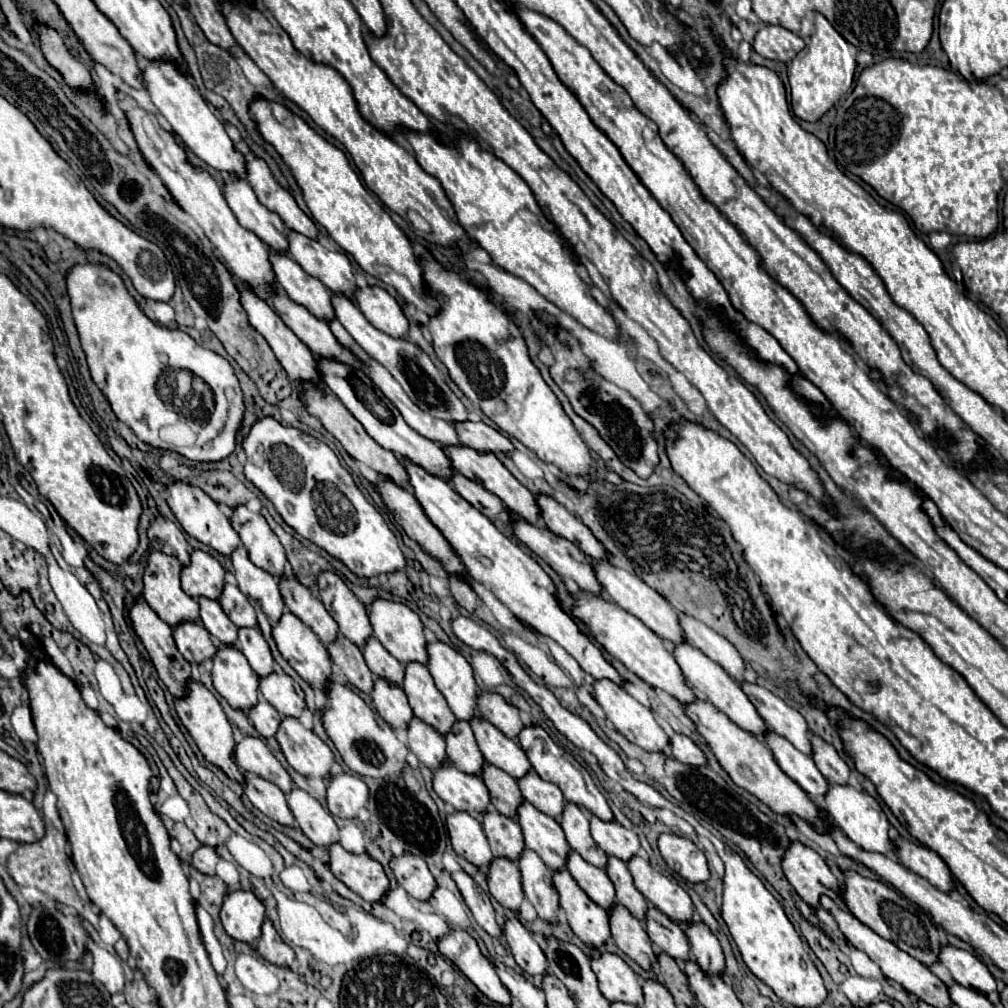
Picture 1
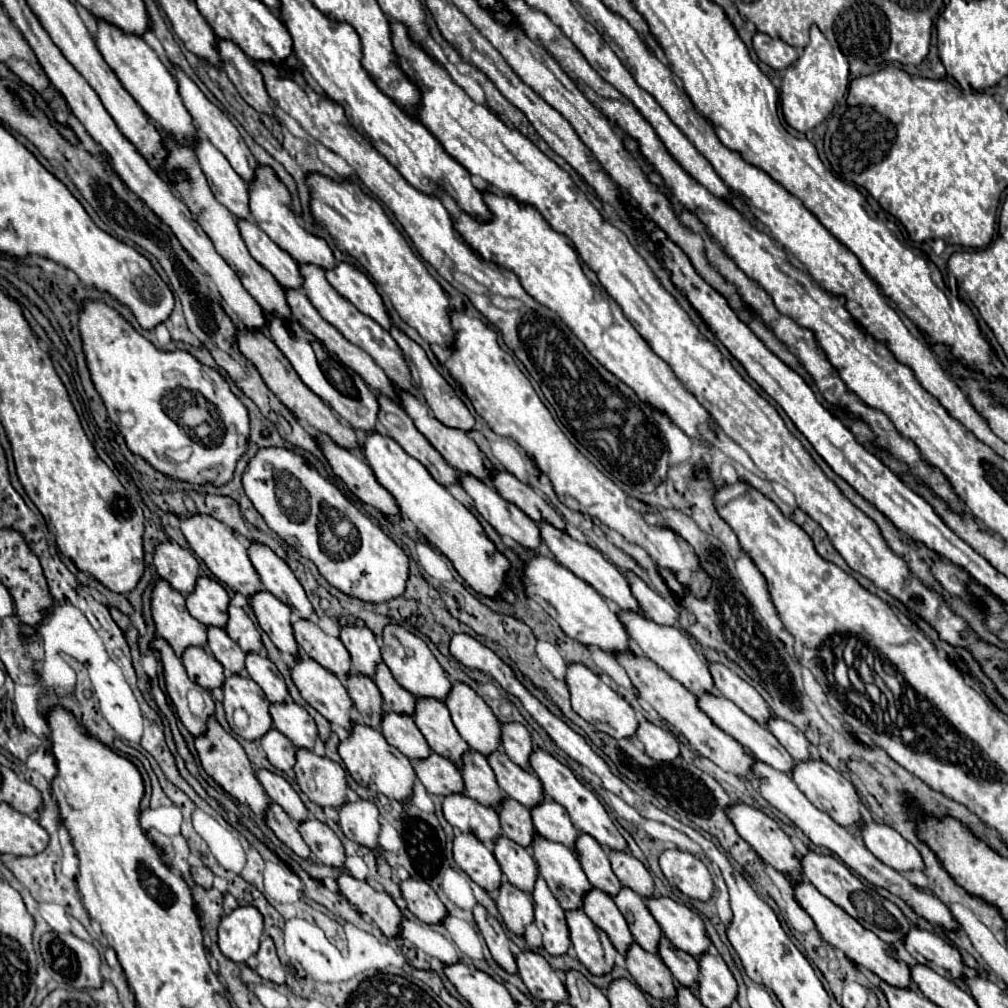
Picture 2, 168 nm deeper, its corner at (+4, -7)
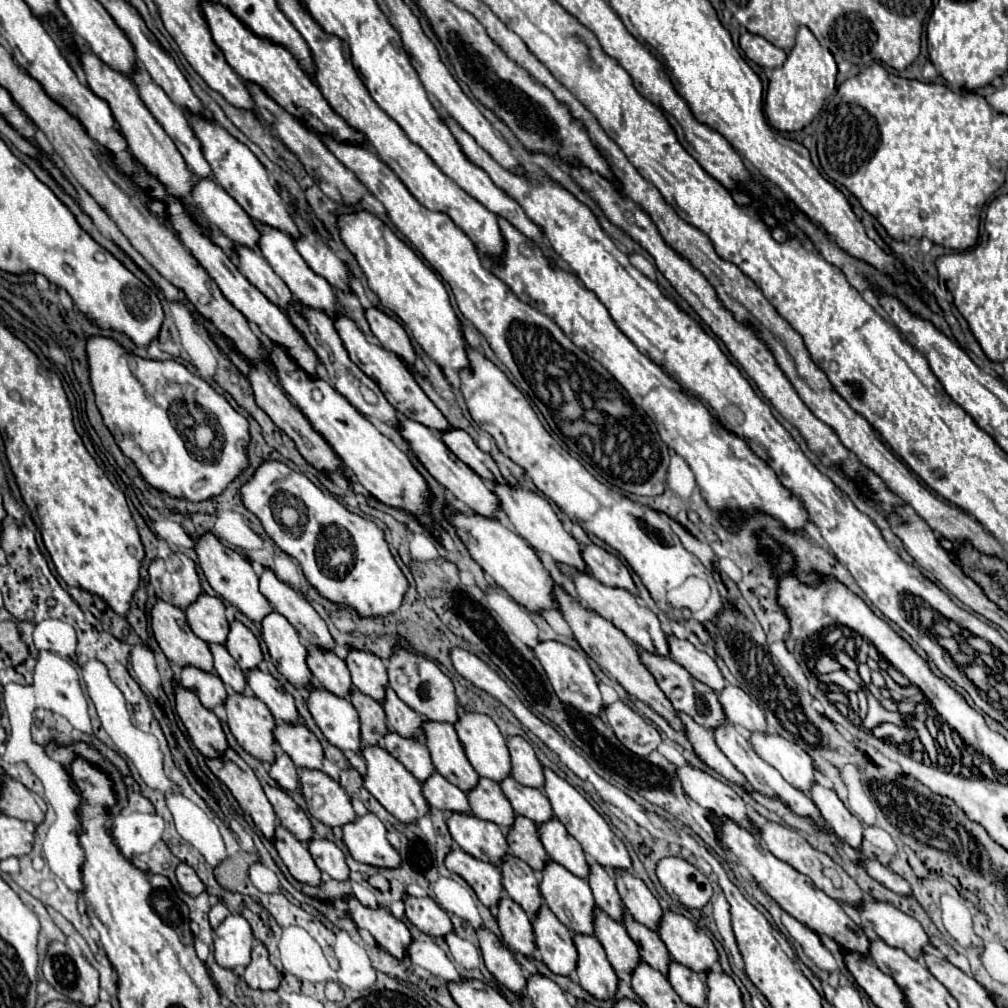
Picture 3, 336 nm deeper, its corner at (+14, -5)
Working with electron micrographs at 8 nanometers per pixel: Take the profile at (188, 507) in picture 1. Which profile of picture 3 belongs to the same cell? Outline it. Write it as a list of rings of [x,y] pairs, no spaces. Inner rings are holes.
[[[206,532],[198,540],[194,540],[194,550],[198,554],[200,568],[206,576],[206,580],[216,590],[216,594],[220,594],[220,598],[228,600],[232,606],[236,606],[240,612],[244,612],[252,622],[260,622],[268,612],[272,612],[270,602],[258,590],[256,572],[252,570],[250,562],[242,554],[224,546],[212,532]]]

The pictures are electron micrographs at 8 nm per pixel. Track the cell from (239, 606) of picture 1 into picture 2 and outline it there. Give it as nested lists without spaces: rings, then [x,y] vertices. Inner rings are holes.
[[[230,606],[228,610],[230,614],[230,620],[228,620],[228,626],[226,626],[226,634],[246,652],[246,654],[260,654],[264,650],[264,644],[262,644],[262,638],[260,638],[260,632],[256,630],[254,622],[248,618],[248,614],[242,610],[242,608],[236,608],[236,606]]]

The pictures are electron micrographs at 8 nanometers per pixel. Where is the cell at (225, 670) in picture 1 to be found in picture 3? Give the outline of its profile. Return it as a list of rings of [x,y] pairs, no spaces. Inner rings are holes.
[[[230,692],[224,700],[228,728],[238,744],[258,760],[274,760],[274,718],[266,704],[244,692]]]

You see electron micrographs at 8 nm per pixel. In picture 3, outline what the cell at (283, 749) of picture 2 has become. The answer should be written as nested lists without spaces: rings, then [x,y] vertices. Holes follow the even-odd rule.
[[[278,752],[272,768],[270,768],[270,776],[284,788],[284,790],[296,790],[298,788],[298,770],[294,766],[294,762],[290,760],[290,756],[286,756],[286,752]]]

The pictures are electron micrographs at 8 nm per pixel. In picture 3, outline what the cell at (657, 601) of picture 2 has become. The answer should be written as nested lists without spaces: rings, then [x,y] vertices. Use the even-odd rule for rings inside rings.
[[[592,544],[582,548],[582,556],[596,580],[600,580],[602,584],[610,584],[612,588],[626,588],[626,592],[638,596],[638,588],[634,586],[628,568],[614,554]]]

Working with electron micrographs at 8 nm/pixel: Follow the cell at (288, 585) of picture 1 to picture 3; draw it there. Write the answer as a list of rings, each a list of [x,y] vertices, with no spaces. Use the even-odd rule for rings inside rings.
[[[308,648],[306,662],[312,672],[312,678],[332,694],[346,698],[352,692],[346,662],[334,652],[322,652],[322,648]]]

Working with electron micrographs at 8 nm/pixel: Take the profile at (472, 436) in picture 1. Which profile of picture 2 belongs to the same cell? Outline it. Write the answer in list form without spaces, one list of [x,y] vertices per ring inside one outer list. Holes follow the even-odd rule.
[[[390,326],[388,332],[390,332],[390,336],[394,338],[394,342],[398,344],[398,348],[402,350],[402,356],[404,356],[408,368],[410,368],[412,380],[414,380],[416,388],[420,390],[420,396],[428,402],[428,406],[430,406],[432,412],[436,414],[436,418],[440,418],[440,422],[444,422],[446,426],[456,426],[456,428],[460,428],[460,430],[464,430],[464,432],[472,430],[472,428],[474,428],[474,418],[472,418],[472,414],[468,412],[468,408],[464,406],[464,402],[456,396],[454,388],[452,388],[452,386],[442,378],[442,374],[432,366],[432,362],[428,360],[426,352],[422,350],[422,346],[416,344],[412,338],[408,338],[408,336],[406,336],[400,328],[396,328],[396,326]]]

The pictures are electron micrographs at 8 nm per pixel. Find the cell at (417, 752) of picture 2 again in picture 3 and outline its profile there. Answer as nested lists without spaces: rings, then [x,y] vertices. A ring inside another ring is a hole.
[[[390,732],[384,736],[384,748],[402,762],[418,780],[426,780],[434,772],[434,764],[430,760],[428,748],[424,742],[414,738],[398,736],[396,732]]]

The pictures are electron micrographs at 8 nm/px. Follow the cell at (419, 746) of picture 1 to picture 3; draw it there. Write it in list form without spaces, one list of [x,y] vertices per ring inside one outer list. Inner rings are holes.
[[[434,772],[430,778],[422,782],[422,794],[430,806],[442,812],[470,812],[466,794],[438,772]]]

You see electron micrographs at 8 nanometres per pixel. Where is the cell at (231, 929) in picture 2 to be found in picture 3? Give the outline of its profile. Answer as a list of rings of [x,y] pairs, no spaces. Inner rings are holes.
[[[228,914],[214,932],[214,956],[222,968],[246,966],[250,962],[254,934],[248,920],[240,914]]]

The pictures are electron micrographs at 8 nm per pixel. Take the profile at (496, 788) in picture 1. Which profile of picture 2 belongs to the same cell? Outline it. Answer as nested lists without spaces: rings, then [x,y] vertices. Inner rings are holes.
[[[506,798],[498,808],[498,816],[502,822],[502,834],[506,838],[514,840],[524,848],[532,844],[532,840],[536,838],[536,830],[532,824],[530,810],[526,806],[520,806],[520,802]]]

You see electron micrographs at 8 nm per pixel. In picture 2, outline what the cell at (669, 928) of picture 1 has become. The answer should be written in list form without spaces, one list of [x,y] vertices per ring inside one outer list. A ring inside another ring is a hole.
[[[662,936],[662,940],[660,940],[658,954],[664,960],[664,964],[668,966],[668,970],[672,972],[672,976],[682,986],[692,988],[692,990],[698,988],[698,980],[696,980],[698,978],[698,960],[694,960],[690,954],[676,950],[666,936]]]

